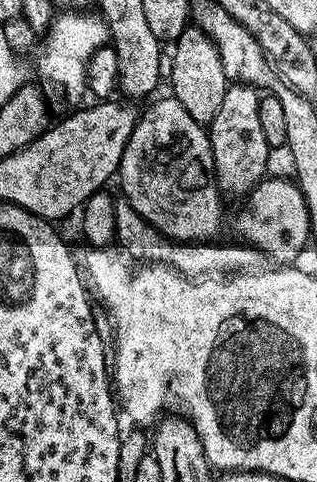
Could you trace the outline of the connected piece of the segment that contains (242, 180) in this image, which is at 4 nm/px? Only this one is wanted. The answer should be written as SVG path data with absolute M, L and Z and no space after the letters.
M229 85L219 113L207 126L209 144L213 150L213 173L217 176L218 188L226 196L247 194L261 178L266 178L265 170L271 167L271 148L267 137L263 137L263 128L259 122L260 104L258 88Z

